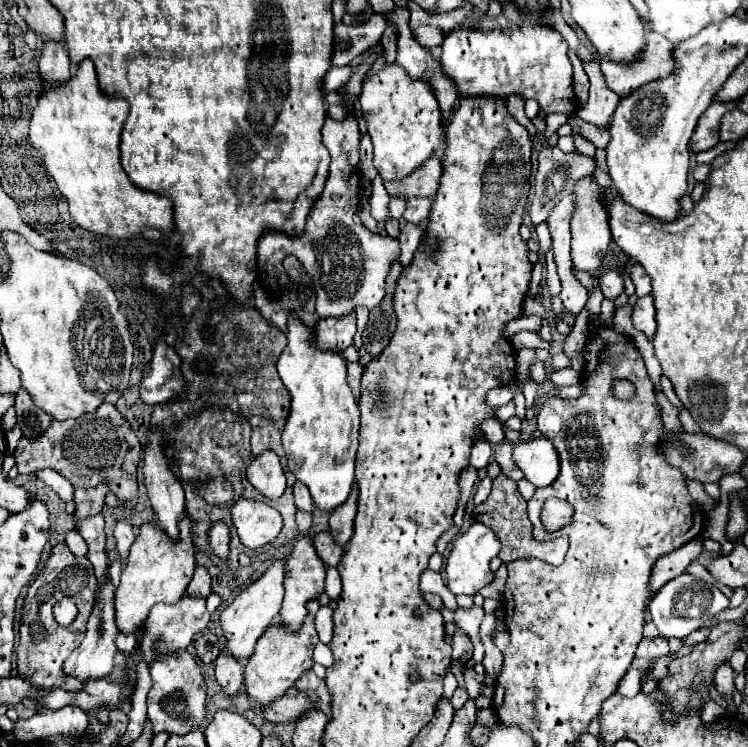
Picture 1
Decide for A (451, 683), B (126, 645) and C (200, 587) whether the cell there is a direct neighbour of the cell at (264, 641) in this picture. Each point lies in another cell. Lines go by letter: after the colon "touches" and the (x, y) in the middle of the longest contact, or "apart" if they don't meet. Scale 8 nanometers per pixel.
A: apart
B: apart
C: apart

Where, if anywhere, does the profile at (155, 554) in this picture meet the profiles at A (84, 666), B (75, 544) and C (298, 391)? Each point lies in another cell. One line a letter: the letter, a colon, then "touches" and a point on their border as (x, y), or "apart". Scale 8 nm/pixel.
A: touches (114, 611)
B: apart
C: apart

